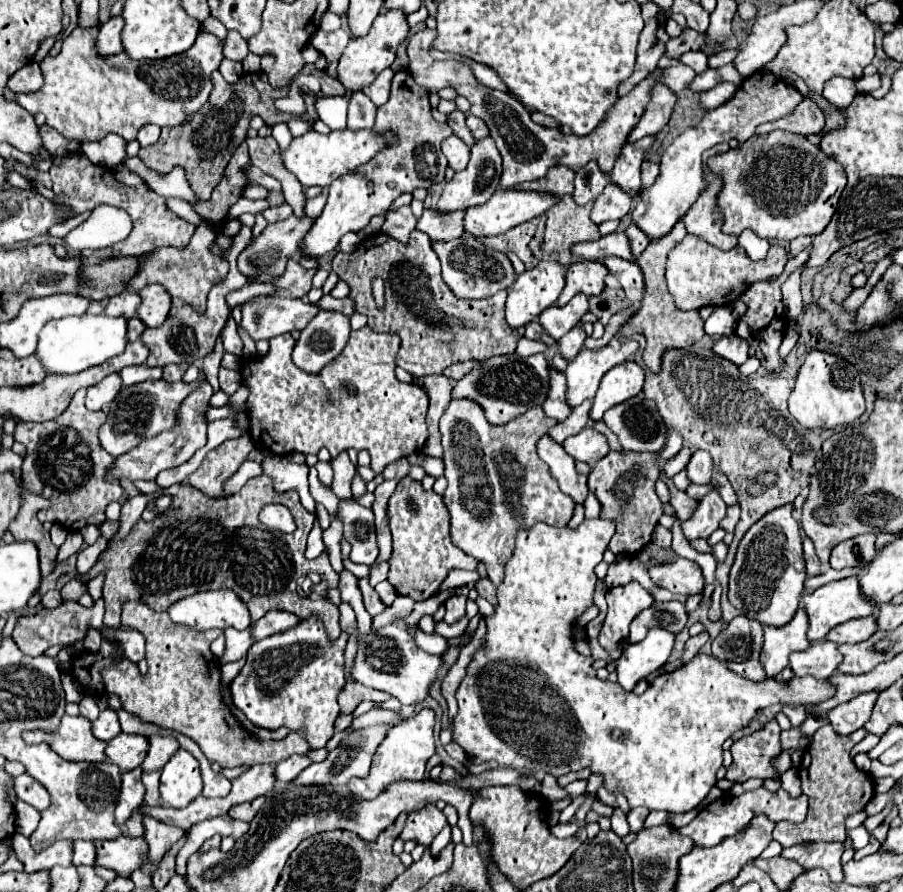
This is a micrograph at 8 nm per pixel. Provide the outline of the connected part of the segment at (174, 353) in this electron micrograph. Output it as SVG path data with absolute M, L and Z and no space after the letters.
M242 227L240 233L236 237L232 237L232 247L230 247L230 253L226 255L226 261L230 263L228 277L224 277L220 283L216 283L210 289L208 303L206 303L206 311L204 313L196 313L182 299L172 299L172 309L170 309L166 321L160 327L156 327L156 329L144 329L144 333L140 335L140 339L150 349L150 357L148 357L148 365L150 367L164 367L168 363L176 363L176 365L194 363L198 359L204 359L208 353L212 353L214 343L216 343L216 337L222 331L222 327L226 325L226 317L228 317L228 307L226 307L224 295L230 293L230 291L236 291L242 285L246 285L246 277L238 271L236 259L240 255L240 251L246 247L246 241L250 237L252 237L252 231L248 227Z

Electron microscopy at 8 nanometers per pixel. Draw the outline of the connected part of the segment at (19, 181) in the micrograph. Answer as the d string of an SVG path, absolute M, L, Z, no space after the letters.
M9 171L7 173L6 182L16 188L30 189L30 190L34 189L31 183L16 171Z

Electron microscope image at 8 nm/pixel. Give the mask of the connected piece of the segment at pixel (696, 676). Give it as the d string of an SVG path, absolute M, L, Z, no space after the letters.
M584 519L576 529L556 529L550 527L546 523L536 523L530 529L520 529L516 535L516 547L514 553L510 557L510 561L506 563L506 577L502 581L502 585L498 585L498 605L494 607L494 613L490 617L486 617L486 643L472 655L470 665L466 667L466 677L462 679L458 691L456 691L456 699L458 699L458 715L454 719L454 741L466 751L468 759L476 765L480 763L490 763L496 761L502 767L510 767L516 771L530 771L530 773L548 773L554 777L566 775L570 771L580 771L580 769L590 769L592 773L598 773L604 777L602 787L606 787L608 791L620 791L626 799L628 805L634 807L646 807L650 811L668 811L668 813L686 813L690 809L696 809L696 805L708 795L708 791L714 787L716 783L716 771L722 767L722 745L728 737L732 737L734 731L748 727L756 715L756 711L768 707L768 705L790 705L790 707L798 707L798 705L814 705L818 701L826 701L834 689L830 683L826 681L818 681L814 677L794 677L788 685L786 683L778 683L776 679L764 679L762 683L752 683L746 681L744 677L738 677L738 673L730 671L722 661L714 659L712 655L696 655L688 665L682 665L680 669L672 671L672 673L662 673L658 675L650 687L642 693L642 695L634 695L634 693L626 693L620 689L618 683L612 681L600 681L596 677L596 671L592 667L592 659L580 655L574 649L574 639L572 639L572 625L574 621L592 605L592 593L594 593L594 583L596 583L596 573L594 567L602 561L602 555L608 547L610 537L614 535L614 521L606 521L606 519Z

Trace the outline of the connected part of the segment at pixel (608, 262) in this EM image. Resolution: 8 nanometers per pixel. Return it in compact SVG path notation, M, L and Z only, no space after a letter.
M604 257L598 261L620 281L622 289L644 289L642 271L634 261L622 261L620 257Z

